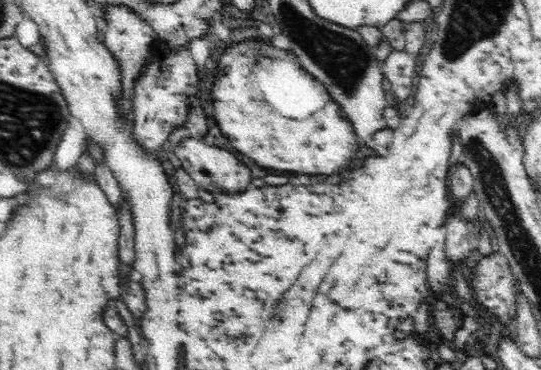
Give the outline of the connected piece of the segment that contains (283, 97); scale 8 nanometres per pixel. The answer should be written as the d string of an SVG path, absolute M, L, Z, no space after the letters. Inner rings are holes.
M245 40L229 46L215 68L213 80L213 120L221 134L235 150L248 156L263 168L289 170L299 174L339 174L357 162L355 154L361 145L351 123L344 117L321 82L309 71L303 72L298 56L259 40Z

